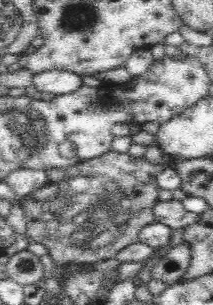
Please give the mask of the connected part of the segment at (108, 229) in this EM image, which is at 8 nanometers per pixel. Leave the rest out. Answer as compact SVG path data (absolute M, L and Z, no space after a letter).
M113 150L91 160L81 161L65 168L45 170L47 184L33 191L29 197L19 200L27 219L26 234L31 241L45 248L45 260L49 260L49 272L59 278L66 269L97 268L101 260L113 258L123 248L138 242L139 232L147 224L155 222L153 204L158 201L156 176L169 168L175 159L163 154L161 160L145 160L144 156L121 154Z

